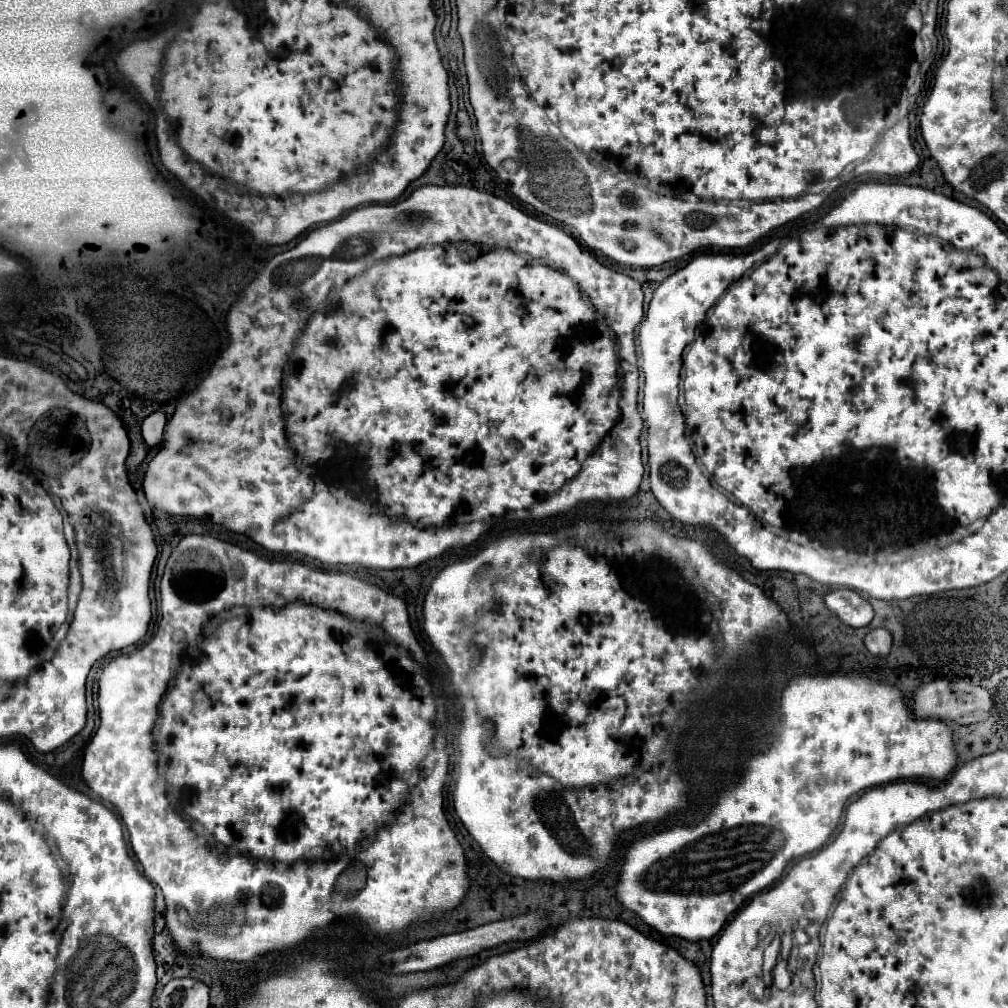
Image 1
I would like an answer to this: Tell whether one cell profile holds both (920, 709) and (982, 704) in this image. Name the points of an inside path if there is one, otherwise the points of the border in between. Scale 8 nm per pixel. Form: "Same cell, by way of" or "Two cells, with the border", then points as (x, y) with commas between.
Same cell, by way of (951, 707)

